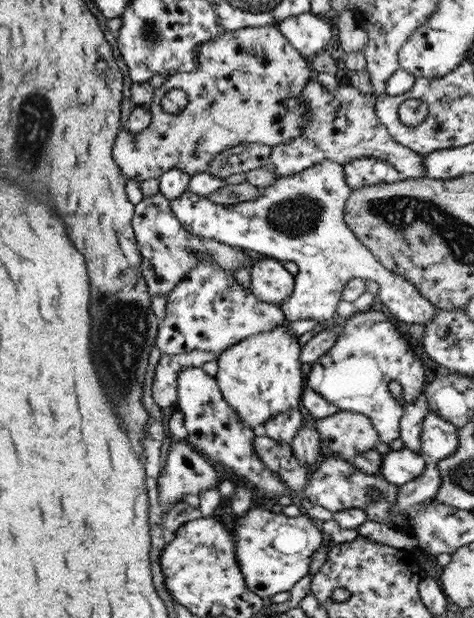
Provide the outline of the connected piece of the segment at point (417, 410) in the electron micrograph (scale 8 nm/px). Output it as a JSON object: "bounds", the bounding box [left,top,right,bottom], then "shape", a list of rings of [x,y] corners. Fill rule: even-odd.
{"bounds":[399,391,429,454],"shape":[[[421,391],[413,403],[406,403],[403,406],[403,414],[399,418],[399,439],[403,442],[403,447],[417,454],[421,454],[419,445],[421,423],[429,411],[429,404]]]}

